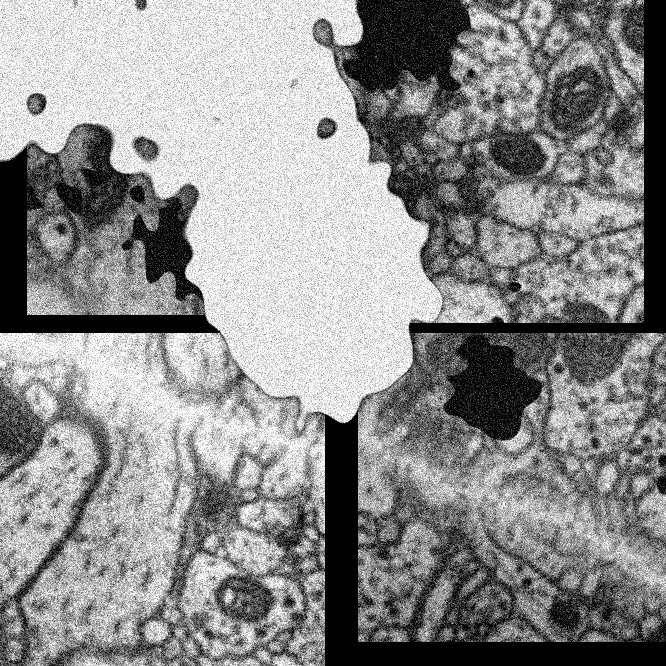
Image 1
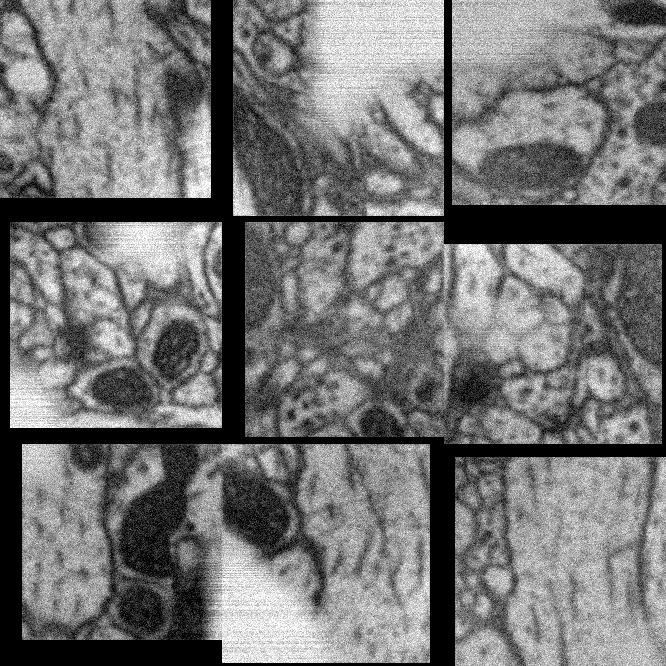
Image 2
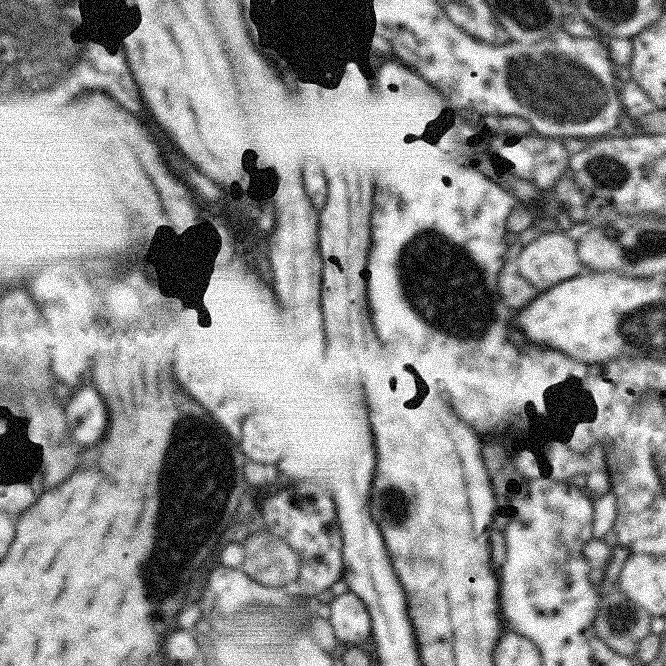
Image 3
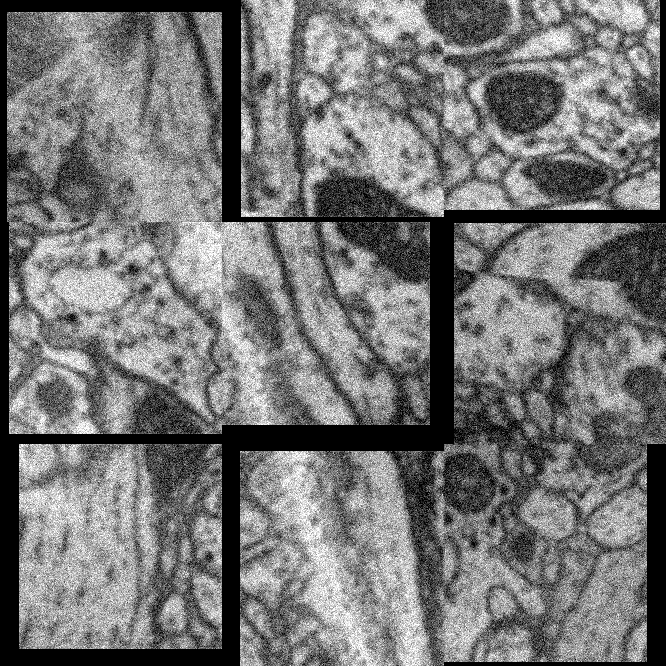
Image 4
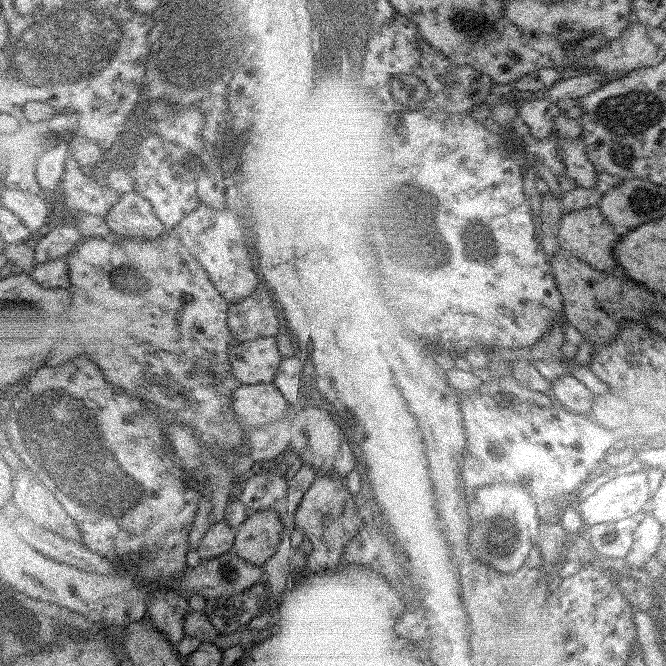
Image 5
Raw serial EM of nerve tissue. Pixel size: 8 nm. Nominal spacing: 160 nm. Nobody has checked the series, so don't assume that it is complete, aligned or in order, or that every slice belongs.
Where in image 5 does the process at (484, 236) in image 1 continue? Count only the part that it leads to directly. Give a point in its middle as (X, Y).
(584, 232)

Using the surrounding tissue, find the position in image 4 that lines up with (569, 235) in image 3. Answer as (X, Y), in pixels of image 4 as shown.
(486, 176)

